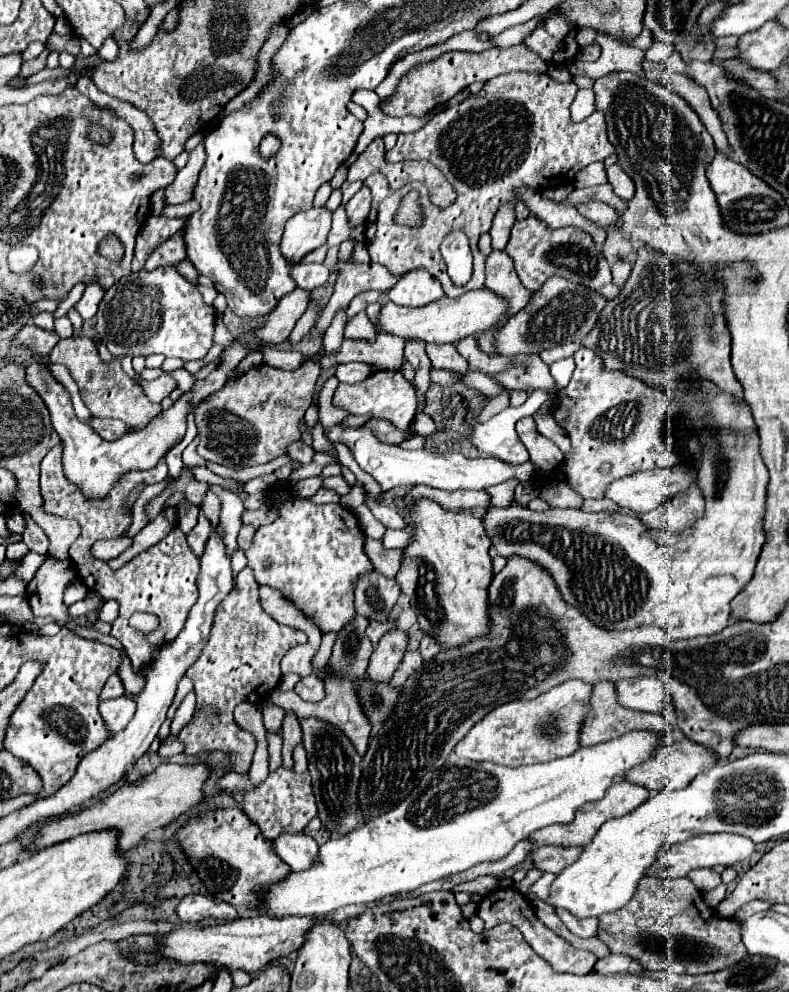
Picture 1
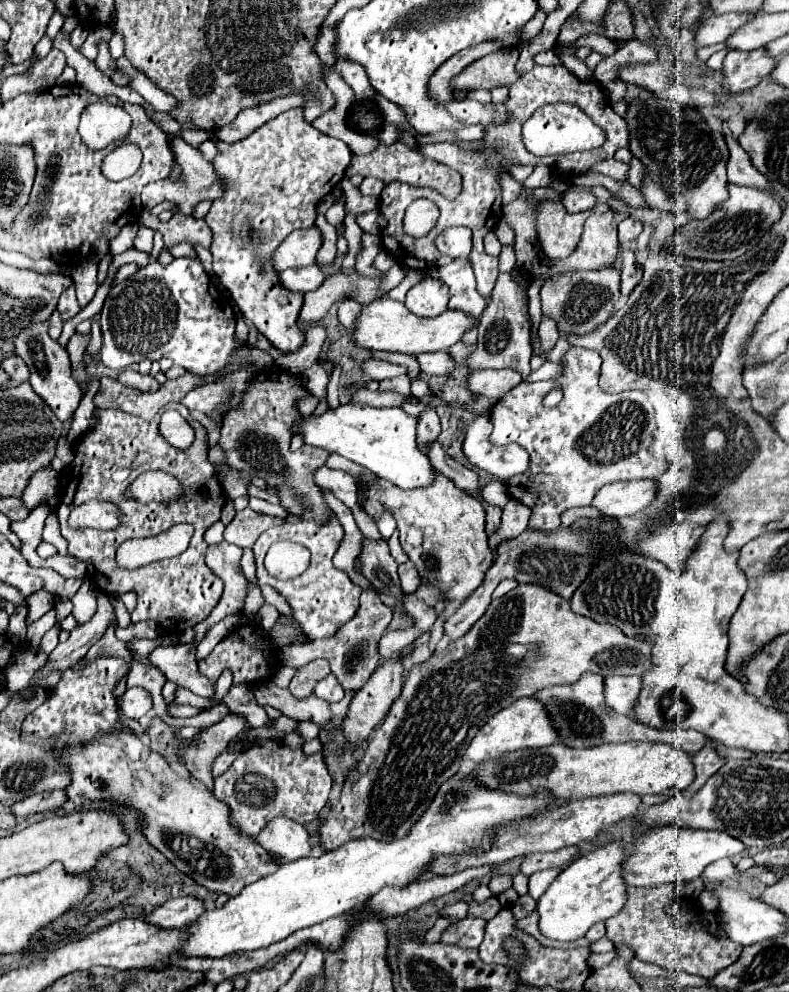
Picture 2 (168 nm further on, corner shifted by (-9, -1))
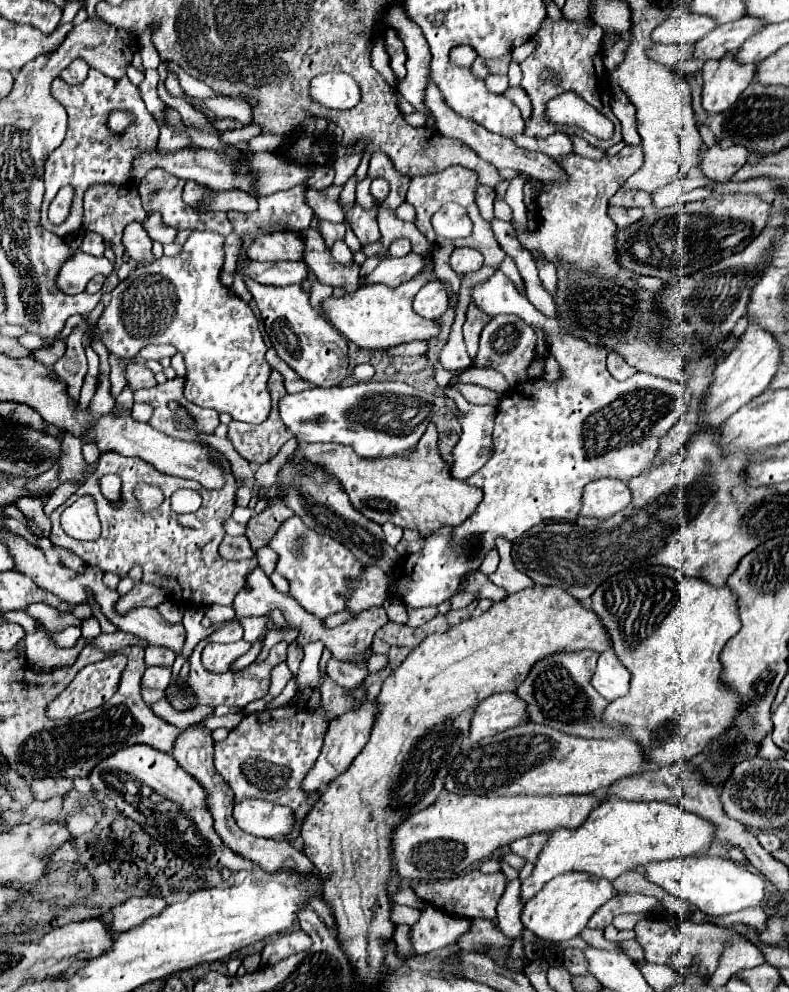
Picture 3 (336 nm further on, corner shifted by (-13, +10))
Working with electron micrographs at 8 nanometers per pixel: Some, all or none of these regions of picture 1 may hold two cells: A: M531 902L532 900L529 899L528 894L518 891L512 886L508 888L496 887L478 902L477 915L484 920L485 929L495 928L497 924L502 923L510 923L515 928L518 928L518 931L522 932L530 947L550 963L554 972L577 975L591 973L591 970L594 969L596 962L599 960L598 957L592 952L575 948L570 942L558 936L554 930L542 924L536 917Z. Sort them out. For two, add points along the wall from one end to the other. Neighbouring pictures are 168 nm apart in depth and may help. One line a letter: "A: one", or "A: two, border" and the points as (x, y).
A: one

